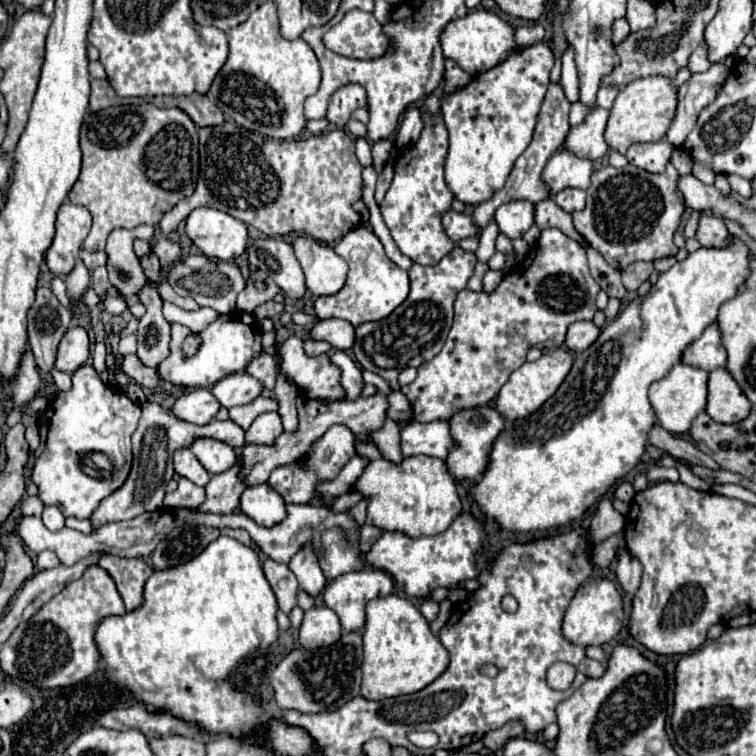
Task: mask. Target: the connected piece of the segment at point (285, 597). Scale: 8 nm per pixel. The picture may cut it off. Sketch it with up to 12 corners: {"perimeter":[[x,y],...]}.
{"perimeter":[[271,558],[263,572],[275,592],[279,610],[289,614],[299,590],[287,564]]}

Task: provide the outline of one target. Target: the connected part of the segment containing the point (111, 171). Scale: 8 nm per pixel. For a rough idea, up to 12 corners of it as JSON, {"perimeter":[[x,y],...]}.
{"perimeter":[[179,108],[87,114],[69,192],[115,228],[157,226],[199,176]]}

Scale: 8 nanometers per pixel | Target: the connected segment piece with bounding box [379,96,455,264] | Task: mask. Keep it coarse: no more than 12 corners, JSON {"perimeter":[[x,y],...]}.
{"perimeter":[[441,100],[421,108],[417,144],[399,152],[379,204],[399,250],[437,264],[453,242],[441,216],[443,178]]}

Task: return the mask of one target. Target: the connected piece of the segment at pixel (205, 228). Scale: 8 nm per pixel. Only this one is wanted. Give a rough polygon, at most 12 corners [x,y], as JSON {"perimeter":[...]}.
{"perimeter":[[215,208],[187,216],[185,232],[207,258],[231,262],[247,226]]}

